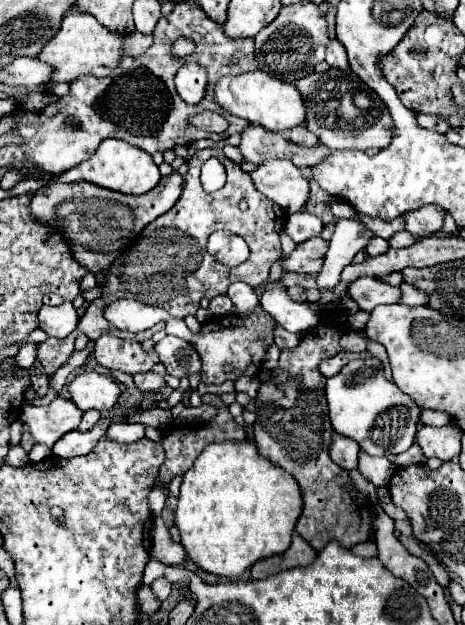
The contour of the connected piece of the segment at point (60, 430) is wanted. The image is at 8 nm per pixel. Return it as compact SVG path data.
M56 397L52 403L42 407L24 407L22 421L30 427L34 443L52 447L64 433L78 429L82 411L66 397Z

